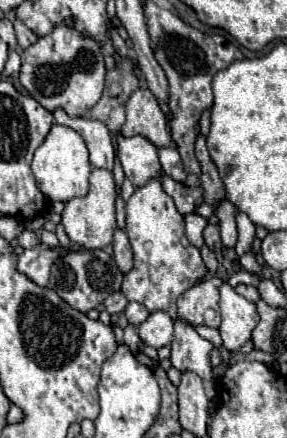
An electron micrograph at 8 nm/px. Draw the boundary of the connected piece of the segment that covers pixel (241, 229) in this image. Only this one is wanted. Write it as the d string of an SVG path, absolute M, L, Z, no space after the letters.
M242 212L236 214L236 224L238 224L238 244L236 244L234 250L236 250L238 256L242 256L244 252L250 252L250 246L252 246L252 240L254 240L254 228L256 226Z

